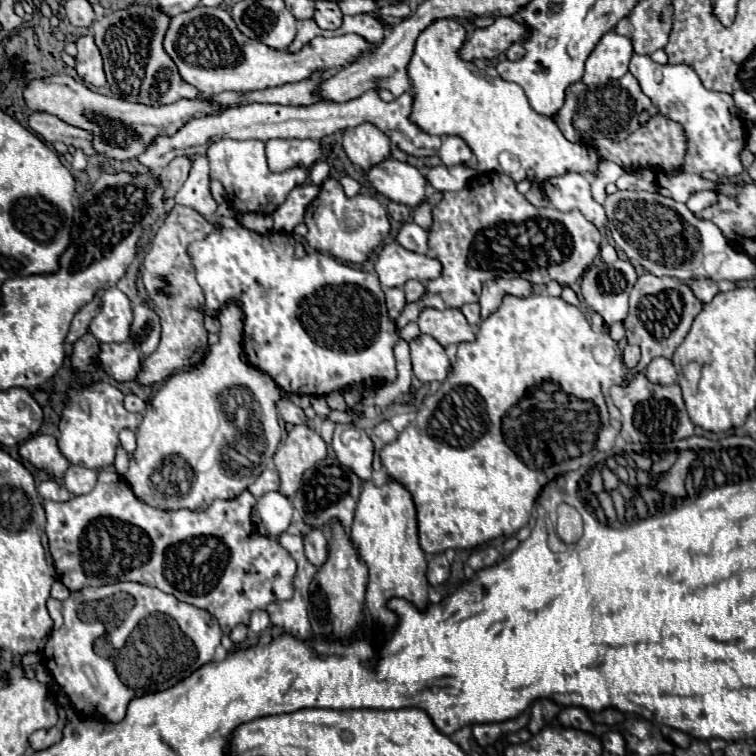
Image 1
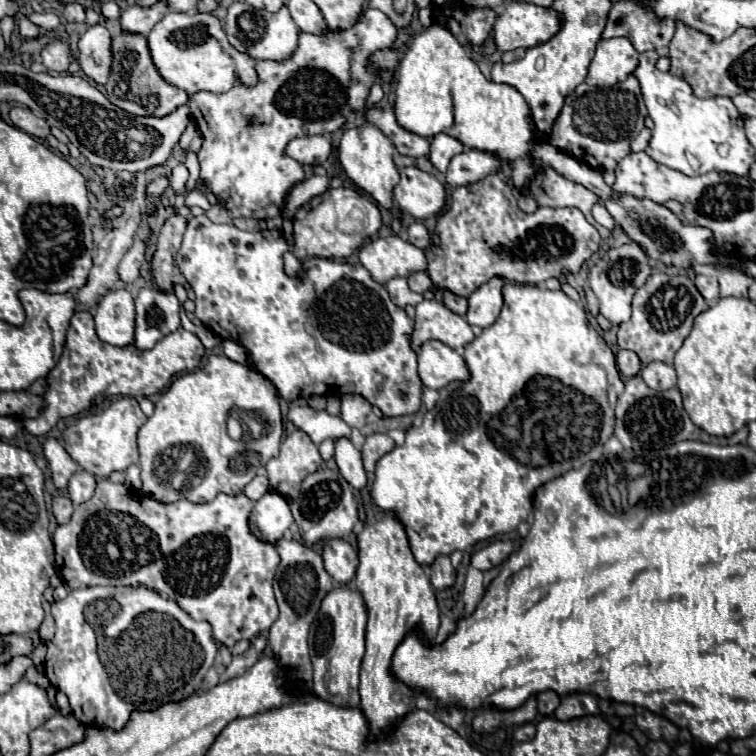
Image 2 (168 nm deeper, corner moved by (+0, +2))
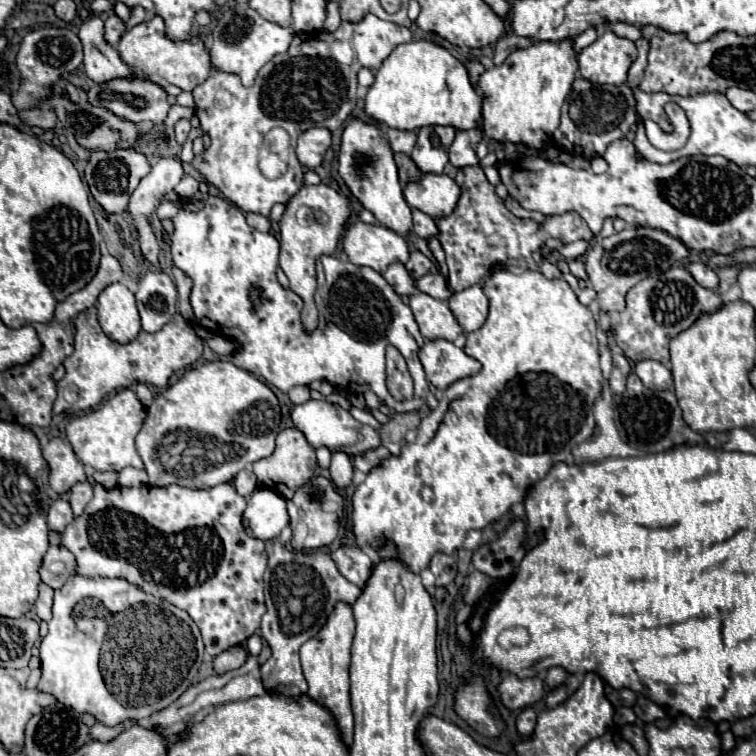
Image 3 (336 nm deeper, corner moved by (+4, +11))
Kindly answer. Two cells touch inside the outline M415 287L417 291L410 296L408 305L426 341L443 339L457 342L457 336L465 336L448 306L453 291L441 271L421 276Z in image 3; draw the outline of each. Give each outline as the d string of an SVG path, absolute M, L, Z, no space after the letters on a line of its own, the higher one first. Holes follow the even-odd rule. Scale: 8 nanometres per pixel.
M441 271L421 276L415 282L415 287L418 291L425 292L425 294L429 294L429 296L437 300L442 300L442 302L448 301L453 294L451 287L447 283L445 276L441 274Z
M418 290L410 296L410 300L409 308L426 341L443 339L457 342L457 336L465 336L463 328L448 306L448 301L442 302Z

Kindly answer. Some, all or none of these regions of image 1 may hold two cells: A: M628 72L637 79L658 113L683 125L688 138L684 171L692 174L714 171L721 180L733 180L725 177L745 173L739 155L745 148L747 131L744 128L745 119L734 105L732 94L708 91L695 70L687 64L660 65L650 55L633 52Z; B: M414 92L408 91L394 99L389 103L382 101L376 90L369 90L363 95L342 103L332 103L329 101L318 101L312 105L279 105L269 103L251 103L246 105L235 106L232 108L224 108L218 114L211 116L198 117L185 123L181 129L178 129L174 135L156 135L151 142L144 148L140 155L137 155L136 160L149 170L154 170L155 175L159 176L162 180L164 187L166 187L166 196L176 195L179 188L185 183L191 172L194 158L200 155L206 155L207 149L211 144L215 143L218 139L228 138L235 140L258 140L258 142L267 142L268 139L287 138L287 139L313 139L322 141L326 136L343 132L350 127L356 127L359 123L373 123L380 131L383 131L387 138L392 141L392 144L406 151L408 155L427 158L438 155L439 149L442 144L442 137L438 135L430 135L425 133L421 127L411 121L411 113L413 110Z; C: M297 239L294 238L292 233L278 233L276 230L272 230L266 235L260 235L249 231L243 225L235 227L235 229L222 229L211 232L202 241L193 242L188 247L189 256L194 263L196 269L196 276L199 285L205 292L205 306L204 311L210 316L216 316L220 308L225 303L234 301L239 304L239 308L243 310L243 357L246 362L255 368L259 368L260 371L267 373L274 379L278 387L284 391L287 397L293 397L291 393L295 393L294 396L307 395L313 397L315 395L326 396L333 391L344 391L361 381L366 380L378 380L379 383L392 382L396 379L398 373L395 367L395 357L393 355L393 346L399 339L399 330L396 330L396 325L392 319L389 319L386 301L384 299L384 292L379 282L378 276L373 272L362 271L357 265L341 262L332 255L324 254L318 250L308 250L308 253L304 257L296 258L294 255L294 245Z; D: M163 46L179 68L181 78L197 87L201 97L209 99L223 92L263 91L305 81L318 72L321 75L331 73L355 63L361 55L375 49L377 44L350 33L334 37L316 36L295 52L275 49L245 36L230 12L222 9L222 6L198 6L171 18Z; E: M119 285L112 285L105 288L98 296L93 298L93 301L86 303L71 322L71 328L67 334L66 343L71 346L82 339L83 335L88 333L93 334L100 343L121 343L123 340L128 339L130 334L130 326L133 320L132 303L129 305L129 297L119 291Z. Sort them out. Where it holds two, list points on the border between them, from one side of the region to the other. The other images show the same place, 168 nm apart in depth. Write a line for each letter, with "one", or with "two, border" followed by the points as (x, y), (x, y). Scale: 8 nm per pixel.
A: one
B: two, border (193, 158), (185, 155), (175, 156), (164, 167), (159, 167), (155, 171)
C: one
D: one
E: two, border (99, 295), (99, 305), (88, 324), (87, 330), (89, 332)

